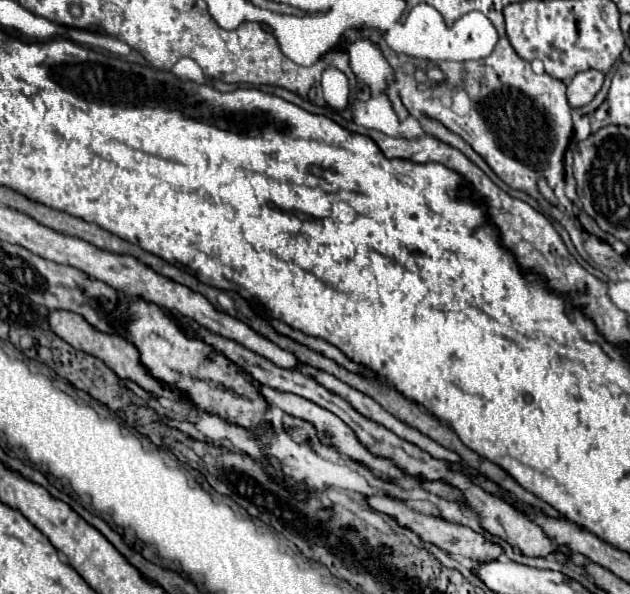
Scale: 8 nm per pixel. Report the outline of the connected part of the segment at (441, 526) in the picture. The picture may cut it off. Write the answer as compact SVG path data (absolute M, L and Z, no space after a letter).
M368 497L368 503L372 509L380 511L380 513L386 513L386 515L392 515L400 525L404 527L410 527L414 533L418 533L422 537L422 541L426 543L434 543L438 545L440 549L452 553L452 555L462 555L462 557L468 557L472 561L494 561L498 559L504 551L498 543L492 543L488 539L484 539L480 533L472 531L470 527L464 527L464 525L458 525L458 523L450 523L446 519L436 519L436 517L426 517L426 515L420 515L408 507L404 507L402 503L396 503L392 499L384 499L384 497Z

